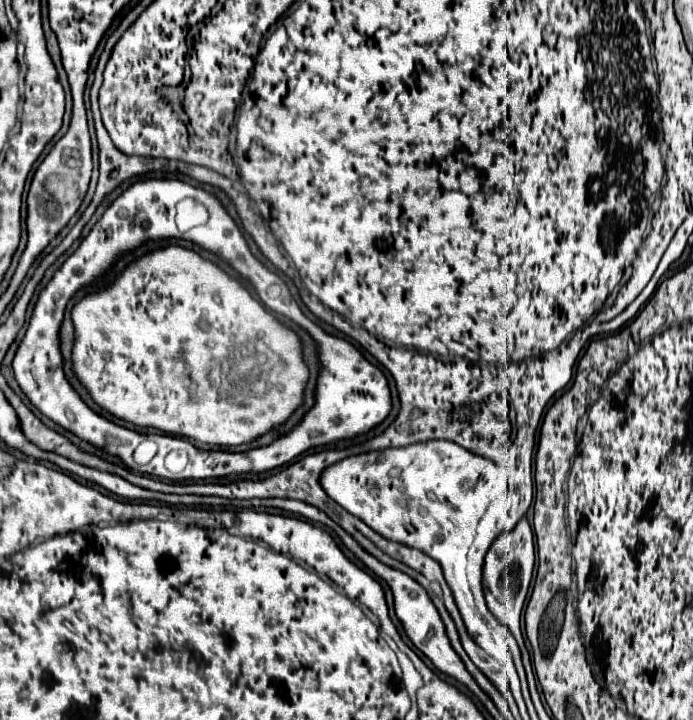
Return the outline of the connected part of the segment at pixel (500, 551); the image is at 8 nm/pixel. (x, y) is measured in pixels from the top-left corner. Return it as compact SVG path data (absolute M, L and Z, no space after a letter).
M522 518L522 522L518 522L518 526L514 530L500 534L500 538L490 546L486 560L484 560L484 578L482 578L486 604L488 604L490 612L512 630L518 646L520 646L524 662L528 660L528 650L526 650L522 634L520 634L520 618L522 618L522 610L524 610L524 602L526 602L526 594L528 594L534 570L534 542L532 540L534 540L532 528L530 528L528 520Z

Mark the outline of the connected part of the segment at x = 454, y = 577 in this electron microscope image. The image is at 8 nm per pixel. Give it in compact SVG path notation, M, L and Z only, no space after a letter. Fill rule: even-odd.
M432 440L384 452L350 456L326 468L322 474L322 488L332 500L342 504L342 508L358 516L384 538L420 548L440 562L472 640L496 660L512 660L508 646L494 640L476 610L467 578L468 548L470 550L470 544L475 540L481 519L490 503L493 503L492 511L497 512L497 508L505 506L508 499L508 482L498 466L462 450L462 446L458 448L454 442ZM462 482L469 482L472 490L470 486L463 489Z

